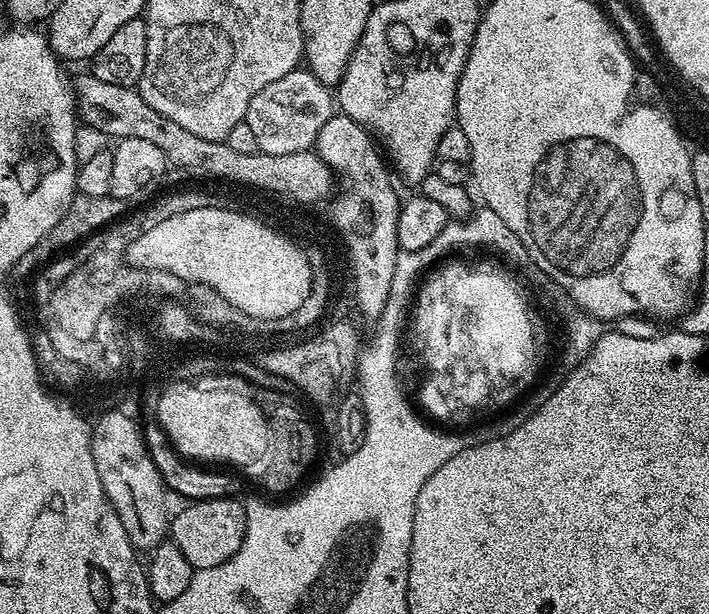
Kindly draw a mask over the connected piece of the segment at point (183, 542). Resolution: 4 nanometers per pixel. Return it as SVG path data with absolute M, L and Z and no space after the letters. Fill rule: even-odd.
M223 496L217 500L198 500L184 507L188 508L171 517L170 540L186 554L186 562L190 562L193 570L211 570L238 554L248 529L244 504L239 499Z

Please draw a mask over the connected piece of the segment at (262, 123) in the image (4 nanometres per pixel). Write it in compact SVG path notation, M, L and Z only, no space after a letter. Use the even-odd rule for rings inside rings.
M307 67L270 82L270 86L258 90L250 98L250 106L244 115L244 123L250 126L256 139L256 147L266 154L298 154L309 151L315 145L322 126L334 114L334 92L329 85L318 82Z

